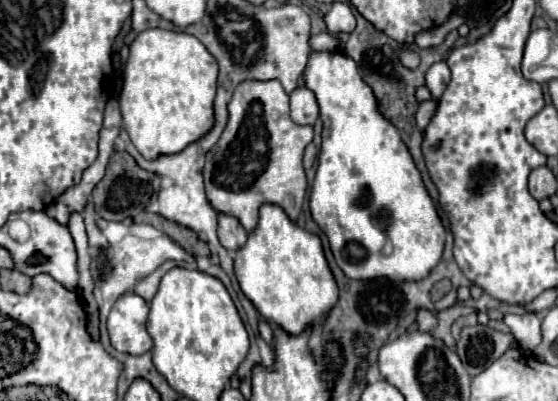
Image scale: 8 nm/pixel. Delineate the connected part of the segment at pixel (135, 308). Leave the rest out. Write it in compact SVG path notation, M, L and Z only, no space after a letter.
M136 293L122 295L110 315L108 315L108 333L112 347L122 353L142 355L152 349L152 337L146 331L148 305Z

